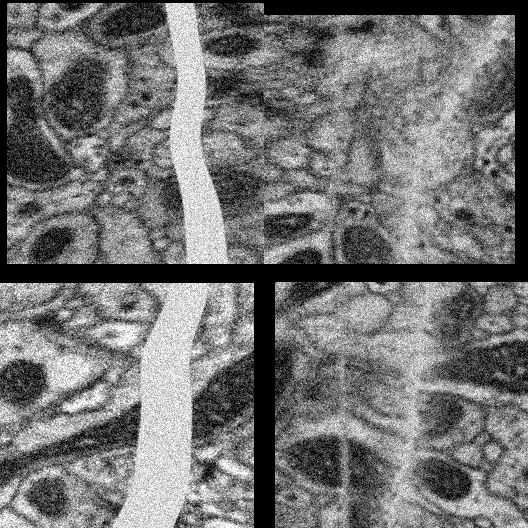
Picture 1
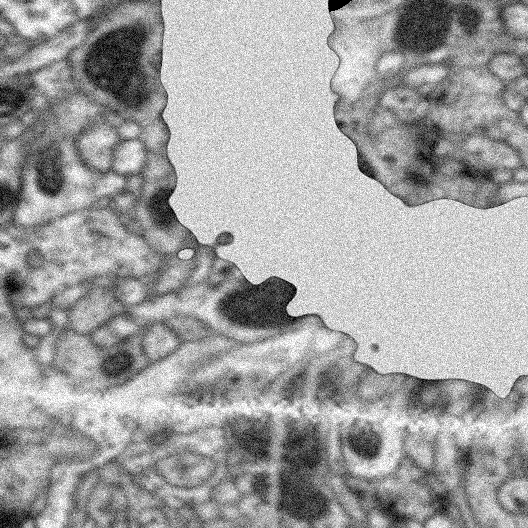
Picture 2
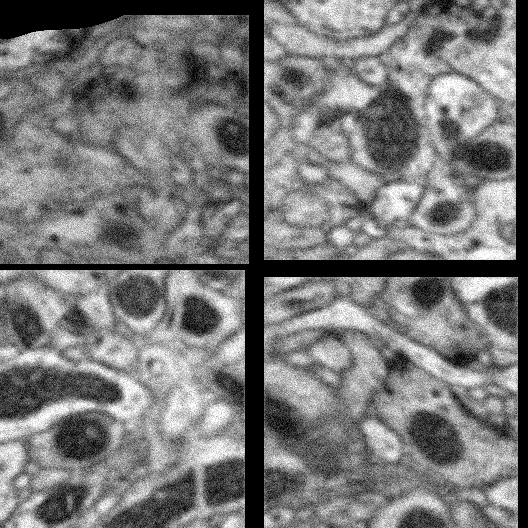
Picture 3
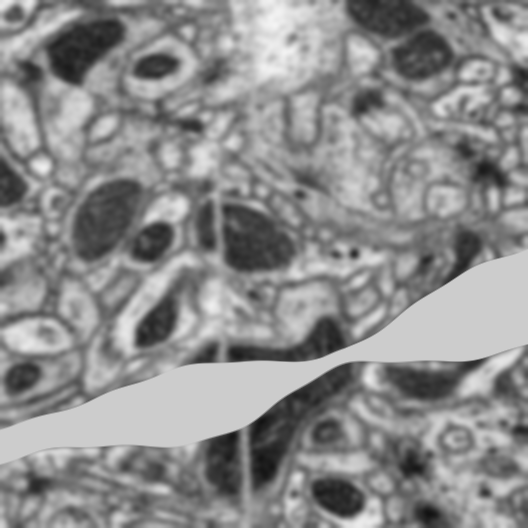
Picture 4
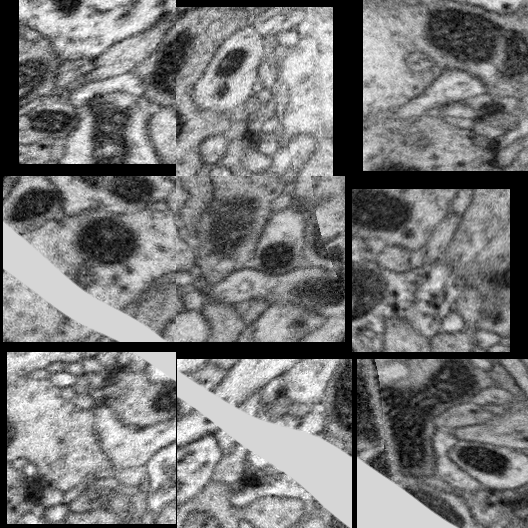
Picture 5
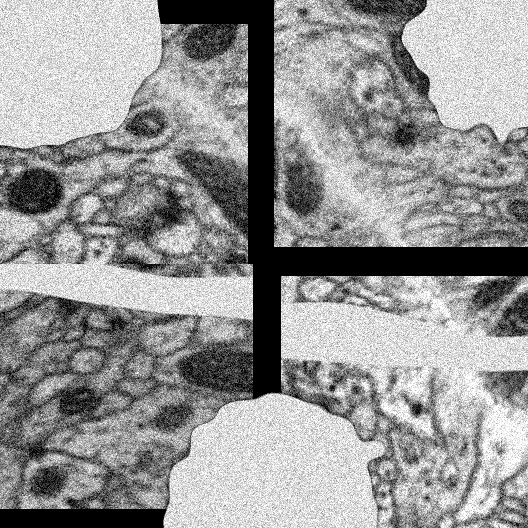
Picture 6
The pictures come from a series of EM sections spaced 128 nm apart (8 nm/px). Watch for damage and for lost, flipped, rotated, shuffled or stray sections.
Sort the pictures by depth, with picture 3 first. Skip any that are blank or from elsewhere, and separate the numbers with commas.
3, 1, 4, 5, 2, 6

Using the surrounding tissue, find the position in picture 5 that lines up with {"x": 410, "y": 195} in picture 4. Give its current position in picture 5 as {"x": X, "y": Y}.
{"x": 493, "y": 205}

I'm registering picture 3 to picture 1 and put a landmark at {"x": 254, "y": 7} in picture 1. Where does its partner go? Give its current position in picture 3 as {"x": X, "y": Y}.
{"x": 223, "y": 80}

